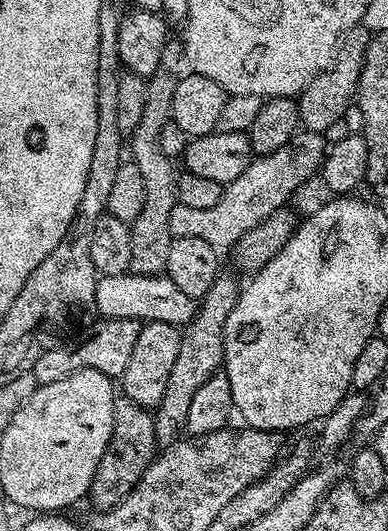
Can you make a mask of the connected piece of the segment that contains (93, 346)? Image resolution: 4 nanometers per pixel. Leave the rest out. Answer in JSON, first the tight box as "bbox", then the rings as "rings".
{"bbox":[32,319,143,385],"rings":[[[94,319],[94,322],[79,335],[75,341],[67,345],[54,345],[46,349],[34,361],[32,372],[39,385],[56,383],[56,379],[64,379],[76,371],[91,369],[100,371],[112,379],[121,378],[124,367],[128,367],[128,359],[134,350],[136,339],[140,335],[143,322],[132,319]]]}

